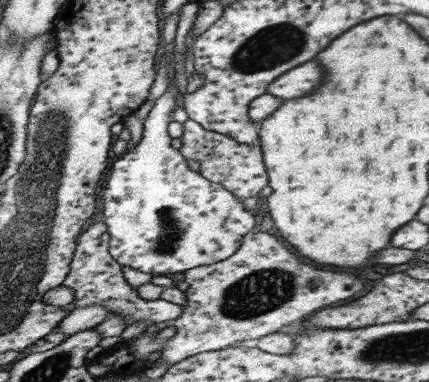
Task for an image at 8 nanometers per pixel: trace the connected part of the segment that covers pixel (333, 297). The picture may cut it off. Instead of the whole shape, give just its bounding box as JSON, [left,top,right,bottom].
[161,230,364,366]

